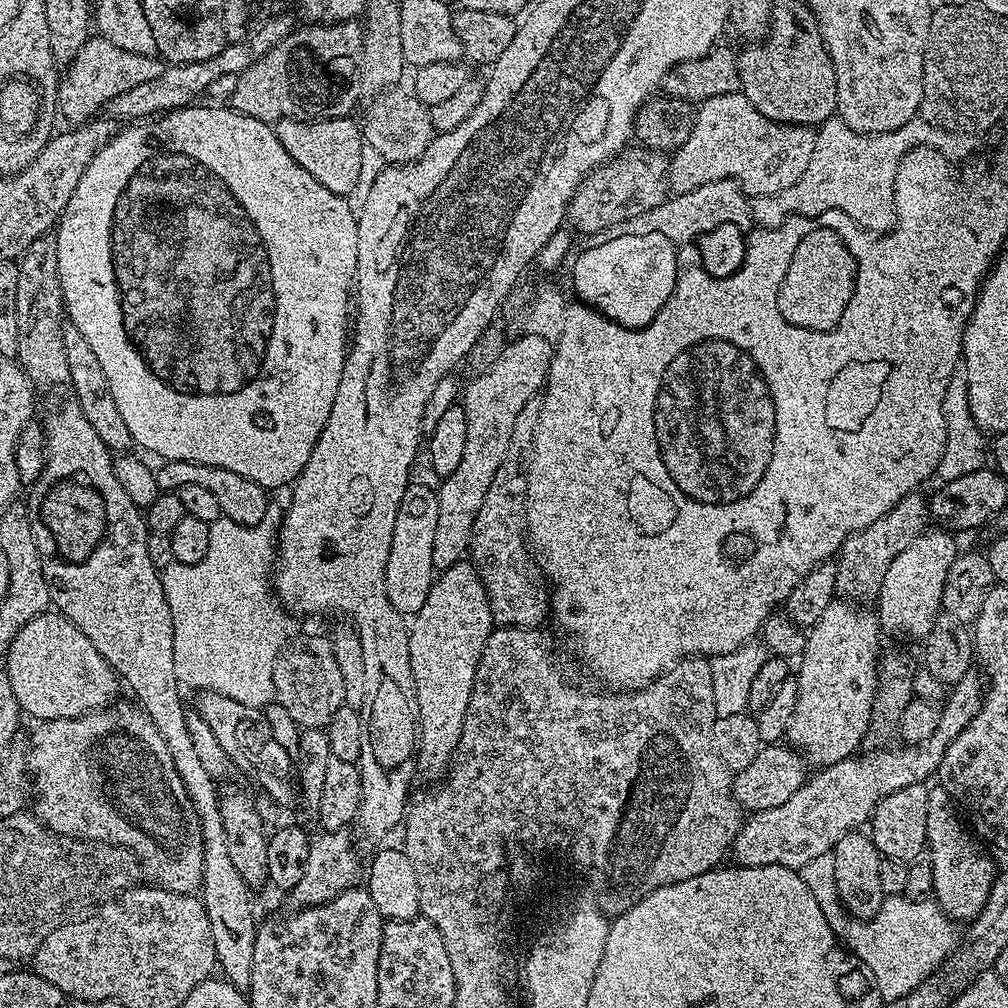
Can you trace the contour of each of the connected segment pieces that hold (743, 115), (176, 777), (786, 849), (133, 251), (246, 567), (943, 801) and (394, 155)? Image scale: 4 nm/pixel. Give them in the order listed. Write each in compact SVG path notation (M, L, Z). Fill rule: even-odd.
M741 91L718 94L695 109L690 138L671 153L668 186L673 193L698 190L706 182L735 180L749 197L778 194L810 166L817 129L806 124L779 124L754 110Z
M113 702L84 716L45 720L32 736L26 768L34 789L34 815L41 824L63 836L78 836L109 846L117 844L140 859L151 883L171 892L195 893L202 882L204 839L188 801L174 758L147 712L135 703Z
M970 671L951 685L939 705L938 726L926 742L884 748L881 752L868 752L865 756L857 754L842 762L825 764L813 776L811 773L802 787L782 802L782 806L751 813L741 823L740 832L730 849L731 855L736 855L735 863L741 868L781 864L783 868L799 870L814 858L831 852L848 831L867 825L882 798L894 794L894 790L902 790L902 786L931 781L931 776L933 779L940 771L940 763L946 758L950 742L970 726L974 714L980 709L985 689L981 677L979 680L976 675L975 671Z
M189 106L180 108L177 112L161 115L159 118L149 119L147 122L136 122L131 126L124 126L117 131L116 136L110 142L106 142L96 153L94 158L86 166L66 210L60 215L58 227L54 232L56 249L58 250L58 274L60 285L64 295L64 306L67 319L71 327L82 330L86 342L90 342L90 350L94 350L98 363L102 365L102 374L106 374L106 382L110 382L110 394L114 394L114 403L118 405L118 411L122 414L122 422L126 422L126 430L130 430L132 443L138 449L145 448L148 452L160 456L164 460L193 460L199 464L210 466L222 466L226 470L234 470L234 474L242 474L254 482L258 482L266 490L291 485L296 477L304 471L306 462L314 450L314 446L320 440L322 430L330 418L330 410L334 406L334 398L338 394L338 386L344 369L346 349L350 344L350 293L354 288L356 263L358 262L358 226L356 225L357 213L352 212L345 197L326 190L278 142L275 127L271 124L263 124L258 118L244 116L240 112L232 111L228 106L212 106L216 108L200 108L201 106Z
M215 520L208 526L210 550L206 550L202 562L173 562L162 572L166 602L174 622L174 674L177 681L181 685L189 684L195 690L226 694L226 698L232 698L248 710L263 709L273 703L276 694L274 666L290 639L289 613L278 603L270 587L270 565L274 560L274 528L270 524L265 522L247 528L233 520Z
M939 786L928 789L926 802L927 847L932 854L934 866L934 886L932 896L940 909L954 922L971 922L986 906L992 881L996 879L997 869L992 869L992 860L983 852L985 849L974 839L973 833L964 829L965 821L960 821L961 813L952 799L952 795Z
M385 90L375 97L368 108L368 121L363 121L364 143L382 154L385 165L412 164L434 139L432 114L429 105L422 103L411 91Z

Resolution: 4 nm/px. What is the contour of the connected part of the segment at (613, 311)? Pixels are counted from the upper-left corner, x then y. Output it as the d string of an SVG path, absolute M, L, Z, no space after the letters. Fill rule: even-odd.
M649 233L640 235L622 235L618 238L604 238L601 239L600 244L596 244L584 251L582 251L576 258L572 266L572 284L575 292L578 294L577 299L581 303L588 304L589 307L593 307L597 312L602 313L608 319L614 321L616 324L622 325L624 328L644 328L653 320L654 317L660 312L665 302L672 296L673 288L676 285L676 277L678 275L678 267L676 268L676 246L672 240L666 238L664 234Z

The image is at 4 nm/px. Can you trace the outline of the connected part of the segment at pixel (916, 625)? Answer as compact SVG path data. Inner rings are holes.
M943 527L931 528L921 532L914 542L910 542L910 546L906 546L906 550L902 550L902 554L898 554L898 558L894 558L894 562L890 562L890 570L886 570L886 578L882 578L874 611L880 622L881 633L887 639L889 636L892 640L922 642L937 620L941 619L943 586L946 585L950 566L958 555L958 548L951 531Z

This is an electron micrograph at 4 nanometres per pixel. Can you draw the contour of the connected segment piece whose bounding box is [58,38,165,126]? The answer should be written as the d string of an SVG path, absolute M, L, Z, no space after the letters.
M90 38L78 50L78 54L67 65L68 73L63 73L58 84L58 112L69 120L69 125L79 126L97 115L99 110L107 109L111 100L126 90L134 90L150 78L158 78L165 65L155 55L134 54L101 38Z

